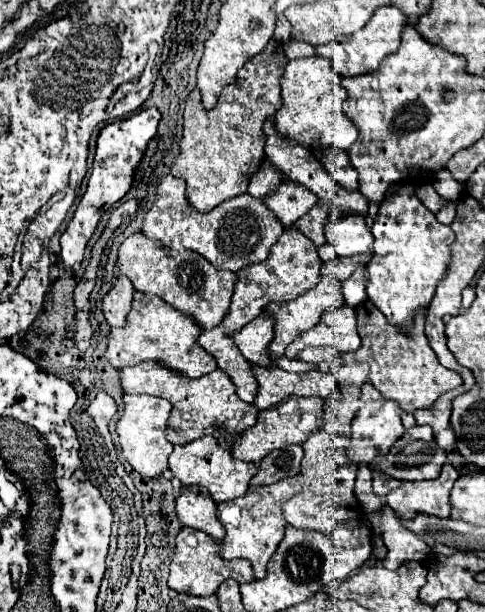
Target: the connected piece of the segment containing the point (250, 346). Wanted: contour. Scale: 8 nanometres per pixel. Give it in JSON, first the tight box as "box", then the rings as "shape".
{"box":[234,313,274,367],"shape":[[[260,313],[254,321],[244,325],[240,331],[234,333],[234,343],[242,351],[248,363],[258,363],[262,367],[270,365],[268,345],[274,337],[274,321],[270,313]]]}

